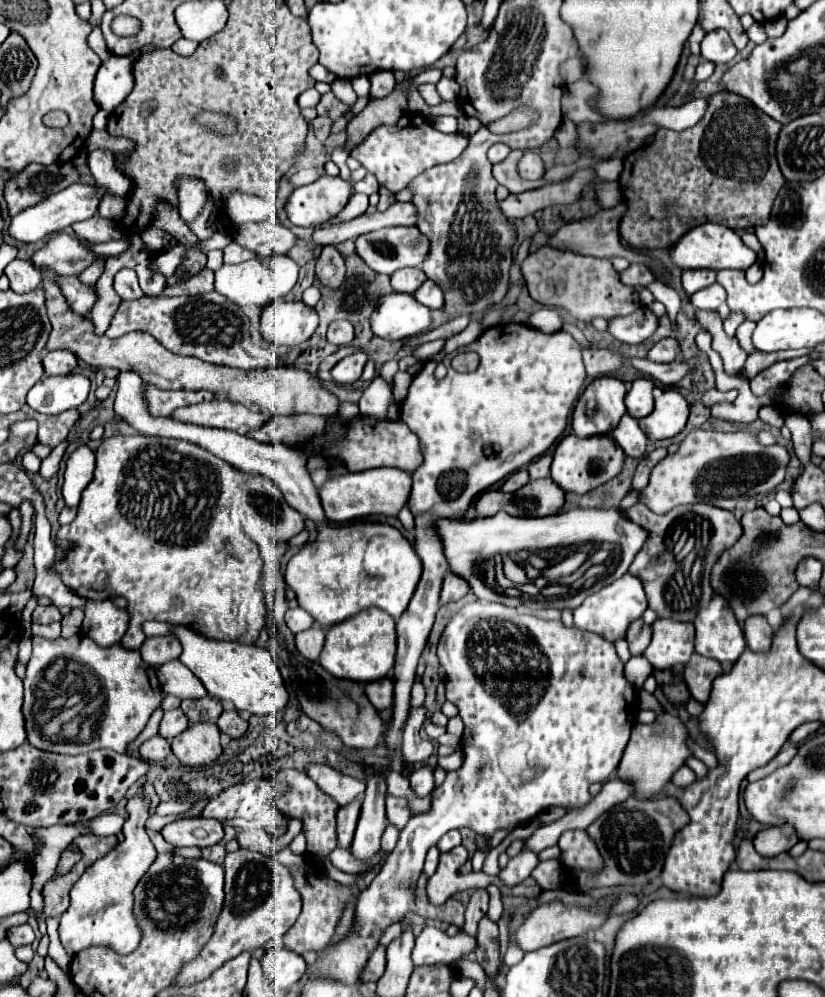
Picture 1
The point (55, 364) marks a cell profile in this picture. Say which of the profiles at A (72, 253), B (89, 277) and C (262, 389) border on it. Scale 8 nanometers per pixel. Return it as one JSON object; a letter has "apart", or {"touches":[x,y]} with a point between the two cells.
{"A":"apart","B":"apart","C":{"touches":[66,349]}}

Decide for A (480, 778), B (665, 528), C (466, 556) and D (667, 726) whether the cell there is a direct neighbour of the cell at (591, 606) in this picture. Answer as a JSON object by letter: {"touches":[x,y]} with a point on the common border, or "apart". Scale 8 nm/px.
{"A":{"touches":[594,633]},"B":{"touches":[642,586]},"C":{"touches":[600,589]},"D":"apart"}

